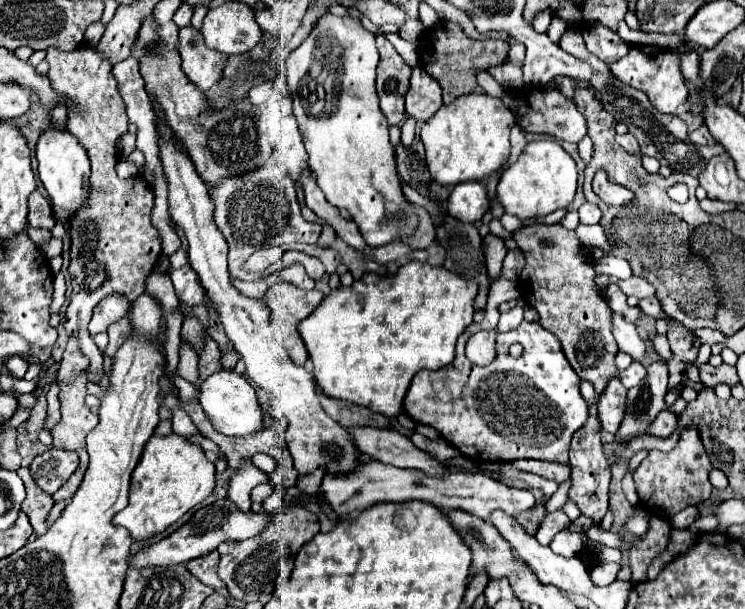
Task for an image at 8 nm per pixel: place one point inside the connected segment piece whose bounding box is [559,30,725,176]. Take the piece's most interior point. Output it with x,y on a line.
664,136

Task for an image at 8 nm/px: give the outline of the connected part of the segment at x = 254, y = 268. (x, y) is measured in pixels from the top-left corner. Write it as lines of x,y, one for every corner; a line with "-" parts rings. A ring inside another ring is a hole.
269,246
253,253
244,263
244,269
251,272
261,272
275,262
279,262
285,252
283,246

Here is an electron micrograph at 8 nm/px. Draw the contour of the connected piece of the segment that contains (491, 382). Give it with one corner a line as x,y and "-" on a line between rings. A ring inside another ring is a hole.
495,280
489,290
489,300
485,308
483,322
473,322
465,328
457,342
455,360
441,370
419,370
409,386
409,392
403,402
403,410
419,424
433,426
451,446
455,446
463,456
481,460
481,462
511,462
519,458
547,460
547,462
567,462
569,460
569,442
575,430
583,426
587,420
587,402
579,392
579,376
571,370
567,362
561,342
543,330
539,324
521,322
517,328
509,332
497,332
497,356
489,366
477,366
465,356
465,342
479,330
495,330
499,322
499,304
507,300
517,299
519,283
511,280
-
519,342
523,346
523,354
517,358
509,356
509,346

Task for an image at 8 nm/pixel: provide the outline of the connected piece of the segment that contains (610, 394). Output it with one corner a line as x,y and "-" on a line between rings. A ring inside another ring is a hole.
613,378
607,384
603,398
599,398
599,420
607,432
617,434
625,416
625,408
627,408
627,388
619,382
619,378

